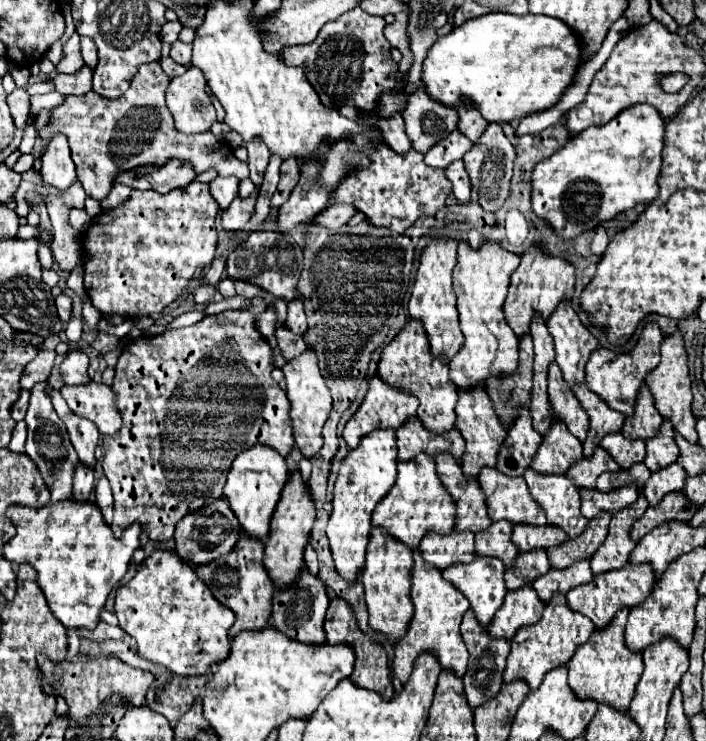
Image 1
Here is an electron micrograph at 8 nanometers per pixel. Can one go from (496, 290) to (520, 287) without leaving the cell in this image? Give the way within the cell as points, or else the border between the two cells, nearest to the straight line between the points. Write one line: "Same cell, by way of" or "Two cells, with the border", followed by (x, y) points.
Two cells, with the border (519, 342), (516, 334), (513, 334), (512, 328), (505, 322), (503, 306), (508, 294), (512, 273), (518, 268), (521, 256)

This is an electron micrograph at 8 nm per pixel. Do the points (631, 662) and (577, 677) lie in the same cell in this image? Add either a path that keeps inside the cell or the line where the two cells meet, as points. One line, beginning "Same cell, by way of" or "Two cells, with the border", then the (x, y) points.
Same cell, by way of (632, 666), (622, 667), (609, 666), (599, 679)

